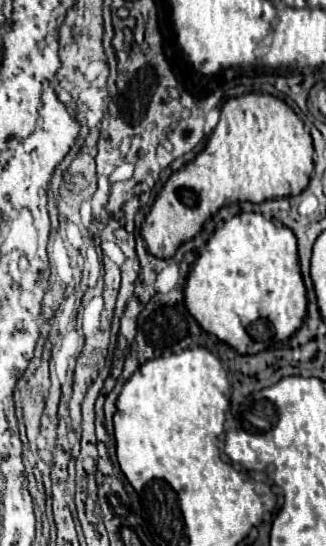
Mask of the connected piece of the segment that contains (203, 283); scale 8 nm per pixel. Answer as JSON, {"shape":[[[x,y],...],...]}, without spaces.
{"shape":[[[257,212],[225,220],[195,260],[183,294],[199,326],[239,354],[257,354],[285,342],[299,330],[307,312],[295,234]]]}

